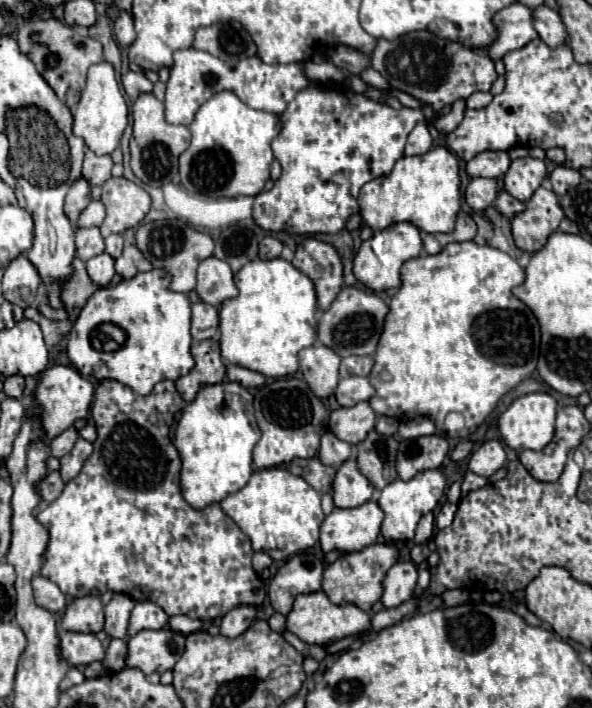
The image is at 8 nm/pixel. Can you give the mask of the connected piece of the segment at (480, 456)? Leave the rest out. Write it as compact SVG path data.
M486 440L472 452L468 468L474 474L490 478L504 464L506 464L506 452L504 452L502 444L498 440Z

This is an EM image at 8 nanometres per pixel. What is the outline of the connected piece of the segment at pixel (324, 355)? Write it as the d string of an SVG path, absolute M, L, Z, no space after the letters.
M312 344L300 350L298 362L306 384L312 388L312 392L316 392L316 396L328 398L336 390L340 378L340 356L336 356L336 352L332 352L324 344Z

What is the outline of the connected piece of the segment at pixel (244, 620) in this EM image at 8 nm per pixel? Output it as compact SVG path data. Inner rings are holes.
M236 606L230 610L222 622L220 622L220 634L226 638L240 636L252 622L256 620L256 608L254 606Z

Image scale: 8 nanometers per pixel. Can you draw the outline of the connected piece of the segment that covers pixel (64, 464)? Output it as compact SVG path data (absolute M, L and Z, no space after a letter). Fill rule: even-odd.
M78 438L74 448L66 456L60 458L60 476L62 476L62 480L68 482L68 480L76 478L90 454L92 454L92 444L84 438Z

